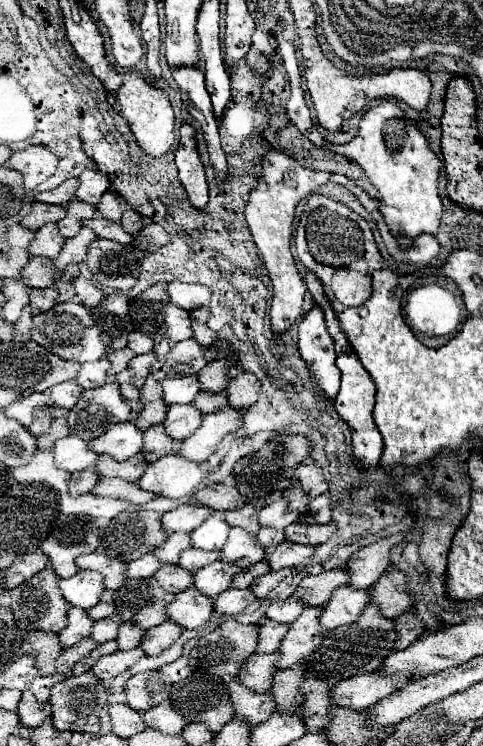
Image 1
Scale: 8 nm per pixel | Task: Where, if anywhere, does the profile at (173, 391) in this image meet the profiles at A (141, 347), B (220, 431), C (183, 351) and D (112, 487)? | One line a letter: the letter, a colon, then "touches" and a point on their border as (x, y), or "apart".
A: apart
B: apart
C: touches (180, 376)
D: apart

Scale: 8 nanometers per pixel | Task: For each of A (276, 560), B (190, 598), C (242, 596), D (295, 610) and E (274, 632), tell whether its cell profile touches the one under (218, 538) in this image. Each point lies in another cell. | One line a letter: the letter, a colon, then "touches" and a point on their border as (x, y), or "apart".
A: apart
B: apart
C: apart
D: apart
E: apart

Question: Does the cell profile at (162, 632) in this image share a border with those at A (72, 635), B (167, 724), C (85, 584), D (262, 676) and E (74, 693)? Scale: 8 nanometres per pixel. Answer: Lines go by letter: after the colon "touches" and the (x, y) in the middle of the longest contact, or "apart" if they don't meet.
A: apart
B: apart
C: apart
D: apart
E: apart

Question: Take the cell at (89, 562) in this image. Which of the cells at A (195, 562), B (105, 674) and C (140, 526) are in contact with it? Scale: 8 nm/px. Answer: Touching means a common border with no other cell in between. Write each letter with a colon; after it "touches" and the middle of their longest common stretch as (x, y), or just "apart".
A: apart
B: apart
C: touches (111, 557)

